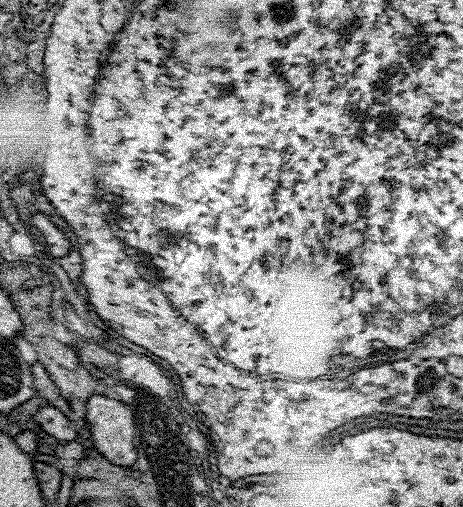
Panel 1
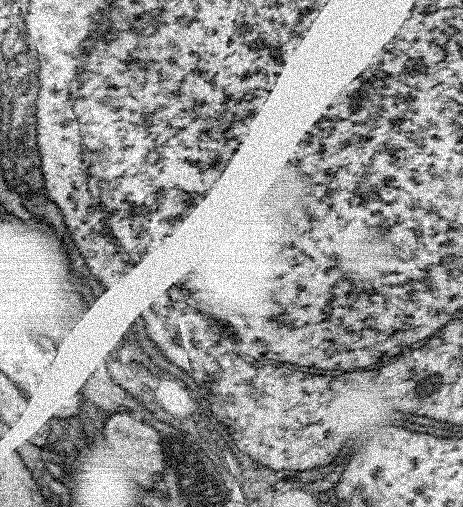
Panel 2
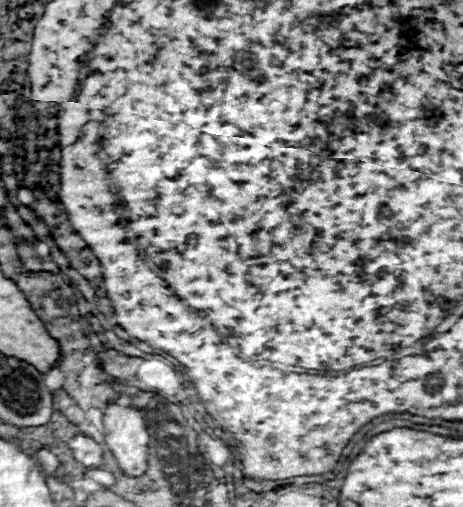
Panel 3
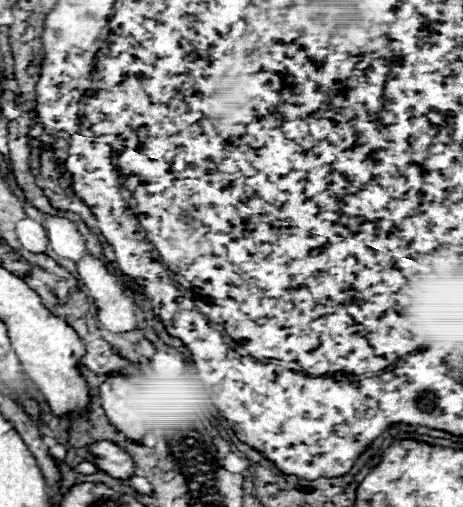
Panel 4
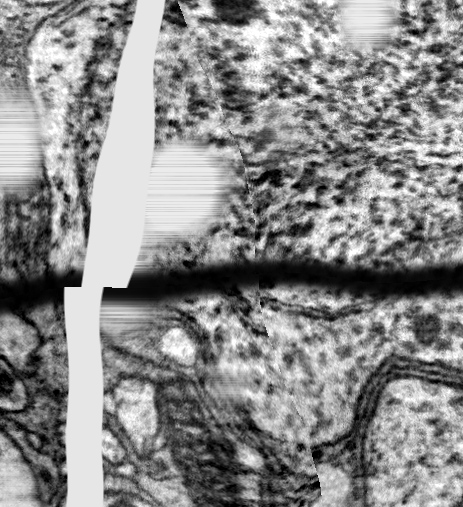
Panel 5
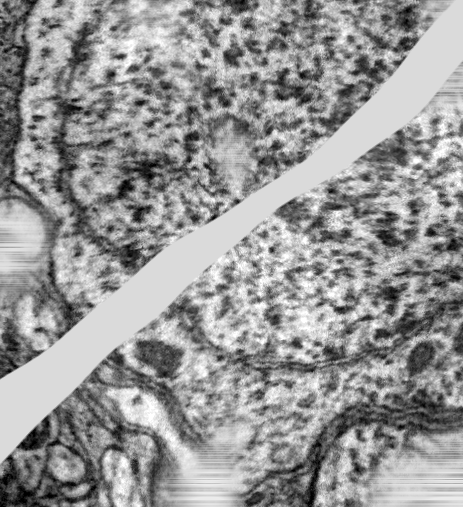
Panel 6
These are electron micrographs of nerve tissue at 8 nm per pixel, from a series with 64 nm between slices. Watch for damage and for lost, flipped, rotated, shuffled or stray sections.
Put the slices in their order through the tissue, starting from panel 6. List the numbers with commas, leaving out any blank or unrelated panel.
6, 1, 3, 5, 2, 4

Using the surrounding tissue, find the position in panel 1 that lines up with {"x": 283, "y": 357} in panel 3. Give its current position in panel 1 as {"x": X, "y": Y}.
{"x": 265, "y": 366}

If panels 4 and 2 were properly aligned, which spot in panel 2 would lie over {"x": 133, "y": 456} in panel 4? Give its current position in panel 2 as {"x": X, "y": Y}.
{"x": 144, "y": 490}

